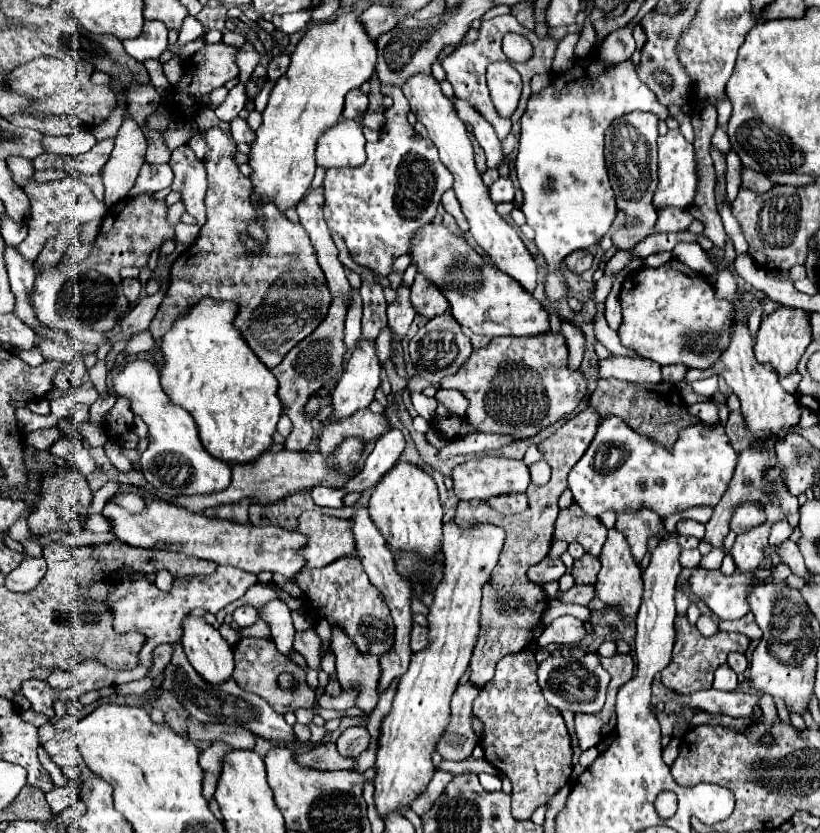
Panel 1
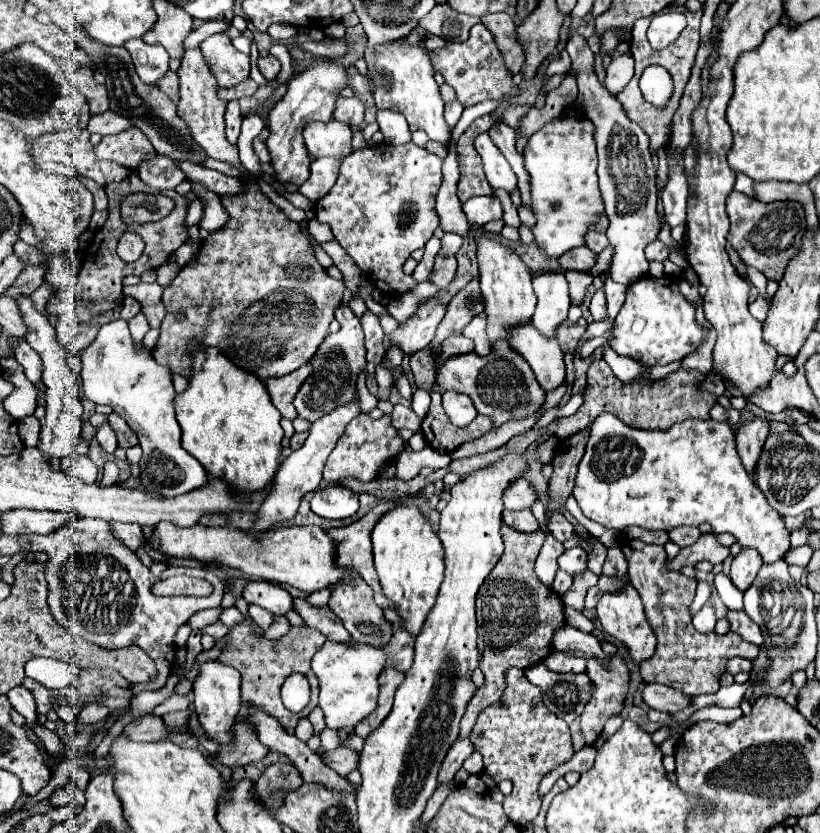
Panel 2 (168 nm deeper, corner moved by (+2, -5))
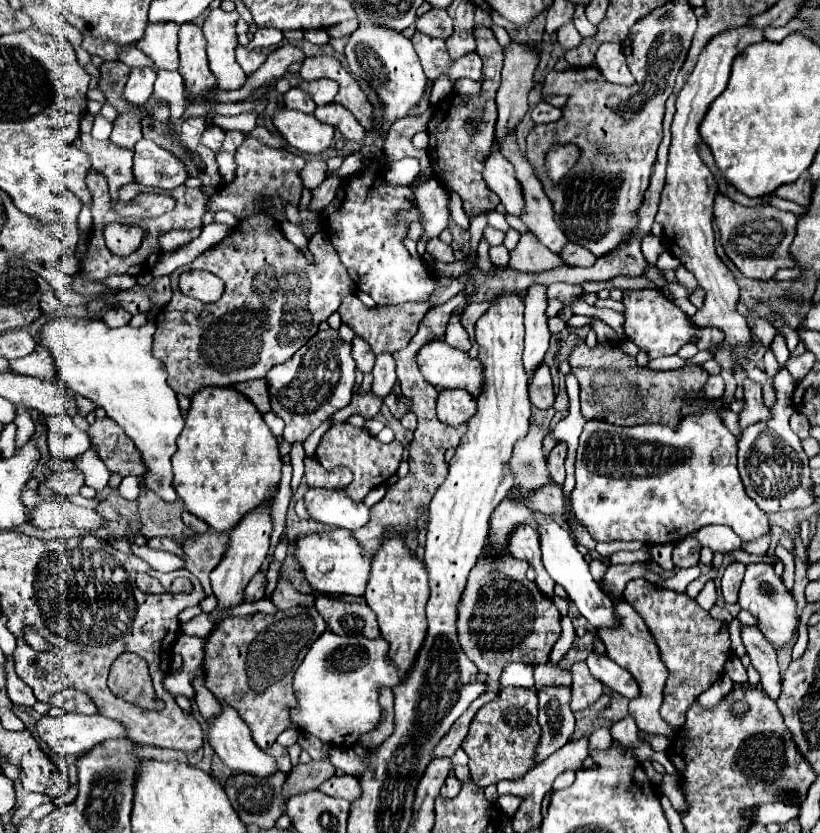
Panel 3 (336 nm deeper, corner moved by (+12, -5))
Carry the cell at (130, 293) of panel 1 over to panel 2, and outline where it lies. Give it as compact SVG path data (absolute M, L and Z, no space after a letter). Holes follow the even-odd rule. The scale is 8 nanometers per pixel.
M126 296L124 298L124 304L122 304L122 312L120 312L120 318L124 318L124 320L130 320L136 312L140 310L140 302L136 300L136 298L130 298L130 296Z

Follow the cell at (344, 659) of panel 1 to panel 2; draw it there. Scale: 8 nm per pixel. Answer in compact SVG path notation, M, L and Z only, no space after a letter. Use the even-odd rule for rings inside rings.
M294 600L294 608L304 618L304 622L310 628L320 630L326 636L326 640L342 642L342 644L346 644L346 642L352 640L352 636L348 634L348 630L340 624L340 618L328 606L314 608L314 606L310 606L304 600Z

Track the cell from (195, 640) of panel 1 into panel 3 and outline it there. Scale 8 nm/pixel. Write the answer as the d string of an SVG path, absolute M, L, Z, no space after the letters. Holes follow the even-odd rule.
M222 704L222 714L210 722L210 744L212 744L214 752L220 756L220 760L236 772L258 776L258 778L268 778L278 772L274 758L270 754L262 752L256 746L256 742L252 740L252 734L250 734L250 728L246 726L246 722L238 714L234 714L232 708L224 708L224 704Z

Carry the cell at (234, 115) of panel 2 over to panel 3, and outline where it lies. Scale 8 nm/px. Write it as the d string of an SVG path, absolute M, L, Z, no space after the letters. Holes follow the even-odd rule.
M212 126L202 134L202 144L208 146L212 152L218 152L222 148L222 142L224 142L224 130L218 126Z

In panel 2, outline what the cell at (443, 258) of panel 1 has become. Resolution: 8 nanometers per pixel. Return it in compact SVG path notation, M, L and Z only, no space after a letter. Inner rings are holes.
M518 324L508 328L508 344L522 354L536 374L536 380L548 392L558 388L564 380L564 362L562 350L554 336L544 336L540 330L532 328L534 324Z

